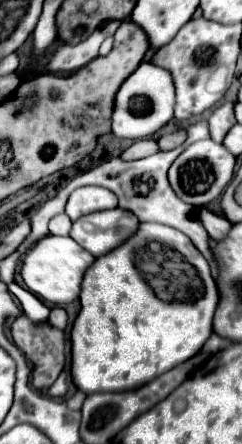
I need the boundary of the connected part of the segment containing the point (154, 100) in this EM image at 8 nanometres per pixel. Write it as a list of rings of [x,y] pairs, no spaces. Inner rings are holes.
[[[146,61],[122,83],[118,91],[114,117],[112,117],[112,133],[120,139],[142,139],[156,133],[160,127],[164,127],[172,119],[172,115],[174,115],[174,85],[172,85],[170,73]],[[134,97],[146,97],[150,105],[146,105],[146,109],[140,113],[130,113],[128,105]]]

